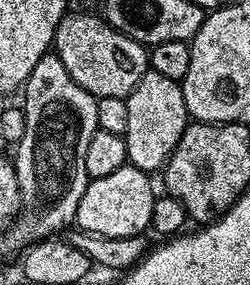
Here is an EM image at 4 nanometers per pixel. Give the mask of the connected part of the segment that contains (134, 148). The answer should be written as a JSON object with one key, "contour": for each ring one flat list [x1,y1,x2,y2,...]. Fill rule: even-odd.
{"contour":[[149,69,134,85,127,97,130,118,126,121,126,149,128,163,140,171,159,172,172,151,178,145,184,130,188,128,190,116,186,109,180,83,164,74]]}

